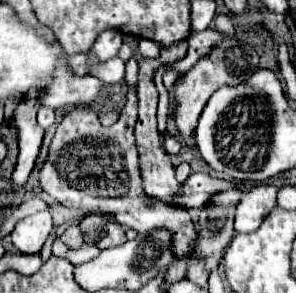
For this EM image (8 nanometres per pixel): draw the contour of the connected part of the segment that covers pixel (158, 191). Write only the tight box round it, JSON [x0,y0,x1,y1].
[134,40,188,206]

